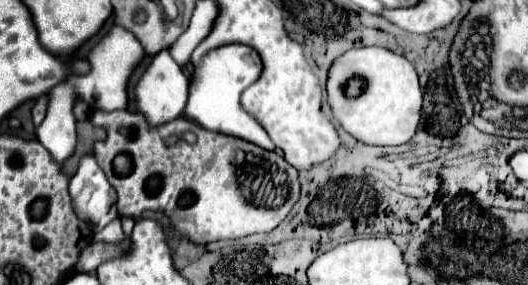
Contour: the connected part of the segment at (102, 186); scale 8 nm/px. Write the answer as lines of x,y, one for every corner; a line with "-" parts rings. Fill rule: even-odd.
92,154
80,158
78,172
70,180
70,196
78,218
90,222
96,232
118,218
116,190
110,186

